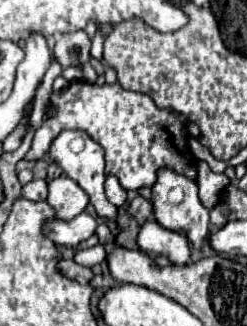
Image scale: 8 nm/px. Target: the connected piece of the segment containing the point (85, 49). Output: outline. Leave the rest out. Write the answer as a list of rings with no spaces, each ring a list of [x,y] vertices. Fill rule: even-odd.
[[[79,30],[79,32],[63,34],[57,38],[53,56],[57,58],[57,62],[61,64],[63,70],[69,66],[81,68],[83,64],[87,64],[91,60],[89,48],[91,48],[91,40],[87,38],[87,34],[83,30]]]

